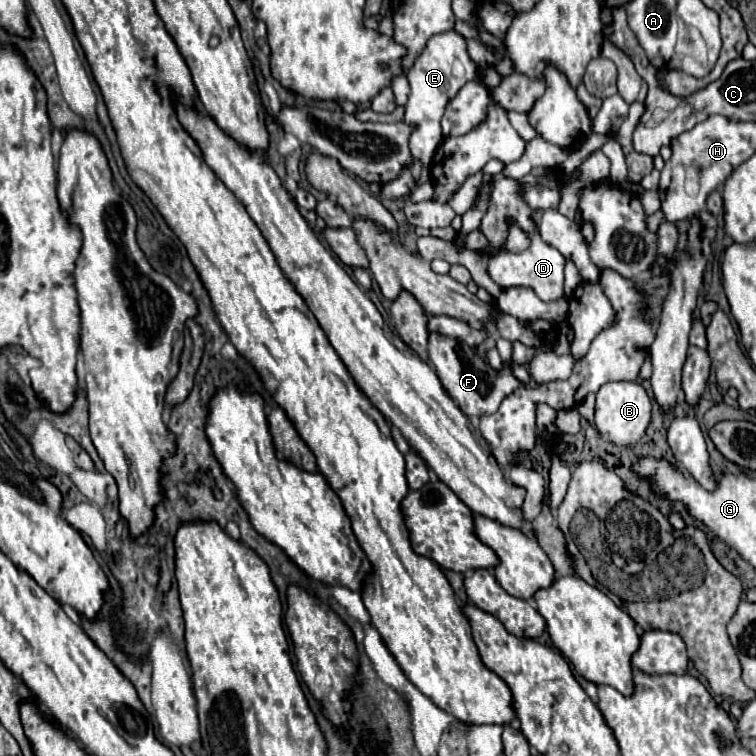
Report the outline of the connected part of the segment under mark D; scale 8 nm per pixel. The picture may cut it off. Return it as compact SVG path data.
M534 232L530 236L530 246L524 252L516 254L516 252L500 250L494 256L490 256L488 272L500 288L532 288L540 300L552 302L564 296L564 264L566 258L556 248L546 244L538 236L538 232Z

